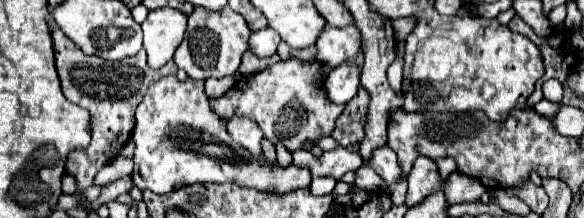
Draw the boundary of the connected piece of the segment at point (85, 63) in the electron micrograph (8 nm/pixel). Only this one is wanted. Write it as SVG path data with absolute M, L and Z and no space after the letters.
M51 24L51 38L53 38L53 50L55 50L55 64L57 74L61 80L61 88L65 98L69 98L73 104L83 106L91 114L91 144L85 152L71 152L67 160L67 174L75 178L77 190L85 190L93 186L93 180L101 168L105 168L127 144L131 138L131 132L135 128L135 108L143 100L147 88L151 82L157 82L159 78L167 74L177 74L177 66L173 62L167 62L163 68L153 70L147 64L145 50L137 52L135 56L129 56L127 60L103 60L99 56L87 56L83 50L67 40L57 24Z

